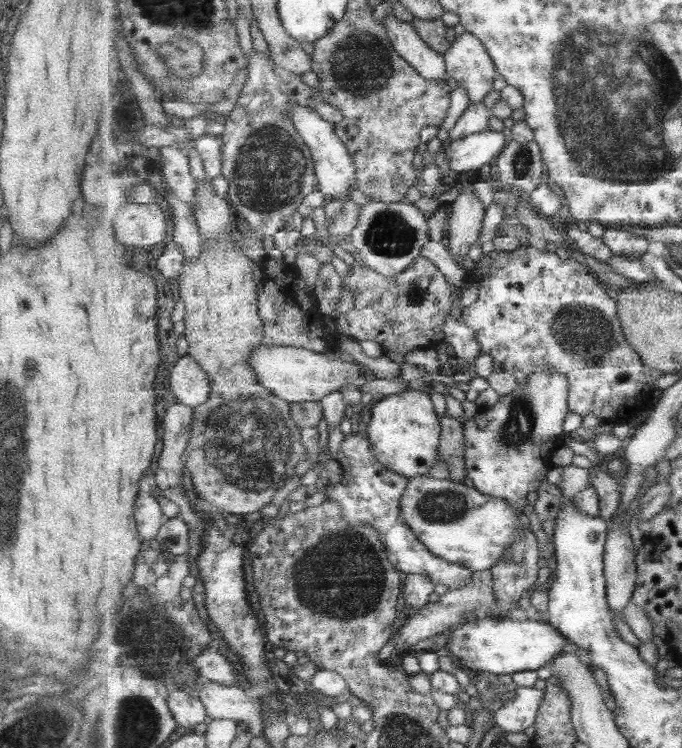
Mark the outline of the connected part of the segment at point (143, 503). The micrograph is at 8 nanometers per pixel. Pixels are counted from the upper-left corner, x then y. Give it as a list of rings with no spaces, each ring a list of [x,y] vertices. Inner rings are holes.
[[[144,487],[138,496],[134,511],[138,531],[145,542],[151,538],[156,539],[166,518],[161,513],[161,505],[156,495]]]

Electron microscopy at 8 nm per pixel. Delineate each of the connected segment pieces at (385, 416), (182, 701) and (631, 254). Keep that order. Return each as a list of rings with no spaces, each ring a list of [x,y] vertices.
[[[411,386],[376,403],[367,430],[375,458],[385,468],[409,479],[429,475],[438,464],[442,432],[441,418],[430,395]]]
[[[183,690],[171,691],[168,702],[176,721],[181,726],[193,728],[196,724],[201,724],[208,716],[203,702],[189,696]]]
[[[609,226],[603,233],[607,246],[617,256],[629,257],[631,260],[639,259],[650,248],[650,242],[645,236],[620,230],[616,226]]]

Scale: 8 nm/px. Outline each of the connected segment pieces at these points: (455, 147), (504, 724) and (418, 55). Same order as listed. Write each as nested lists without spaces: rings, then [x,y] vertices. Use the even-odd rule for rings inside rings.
[[[487,130],[453,140],[446,150],[449,168],[459,174],[470,170],[476,172],[481,166],[489,165],[493,158],[499,157],[509,139],[510,135],[507,131]]]
[[[519,687],[516,696],[504,703],[494,714],[495,722],[506,732],[525,732],[534,726],[545,692]]]
[[[394,10],[383,21],[395,50],[407,59],[423,78],[434,81],[445,78],[445,74],[448,74],[446,58],[439,51],[433,50],[411,23],[397,18]]]

